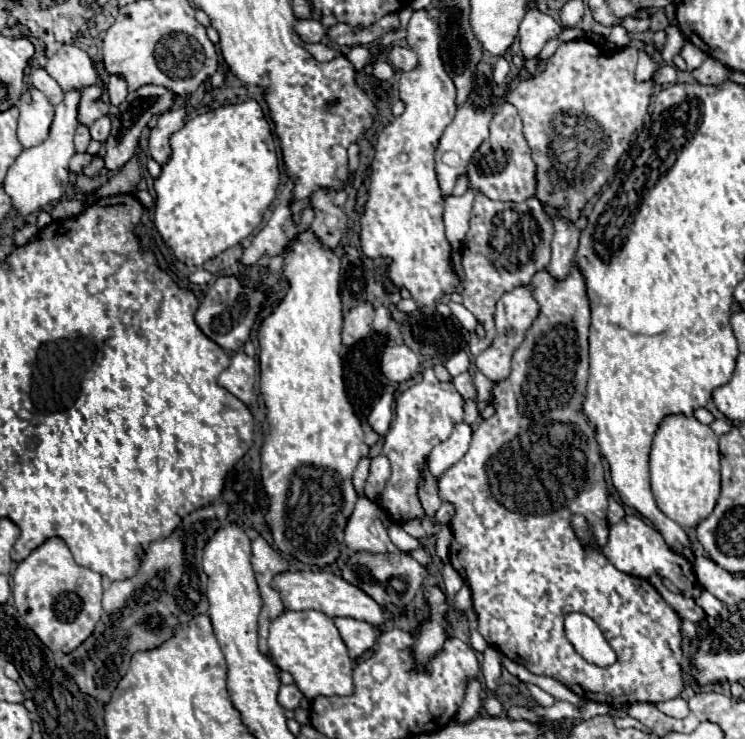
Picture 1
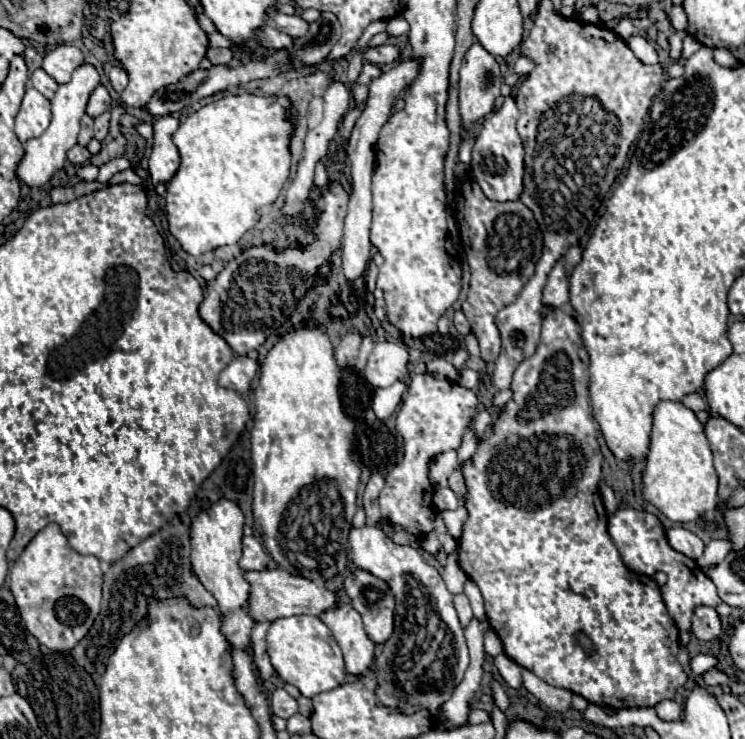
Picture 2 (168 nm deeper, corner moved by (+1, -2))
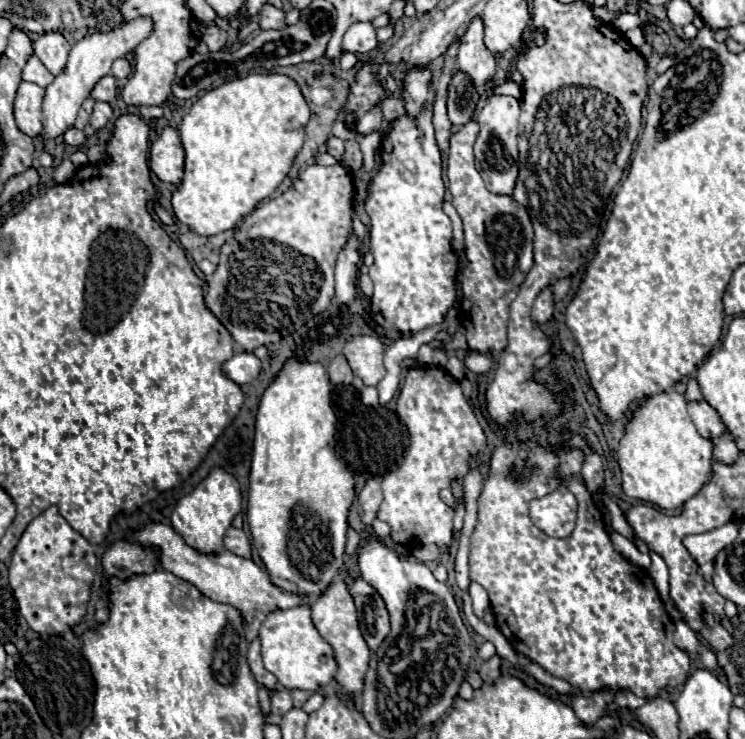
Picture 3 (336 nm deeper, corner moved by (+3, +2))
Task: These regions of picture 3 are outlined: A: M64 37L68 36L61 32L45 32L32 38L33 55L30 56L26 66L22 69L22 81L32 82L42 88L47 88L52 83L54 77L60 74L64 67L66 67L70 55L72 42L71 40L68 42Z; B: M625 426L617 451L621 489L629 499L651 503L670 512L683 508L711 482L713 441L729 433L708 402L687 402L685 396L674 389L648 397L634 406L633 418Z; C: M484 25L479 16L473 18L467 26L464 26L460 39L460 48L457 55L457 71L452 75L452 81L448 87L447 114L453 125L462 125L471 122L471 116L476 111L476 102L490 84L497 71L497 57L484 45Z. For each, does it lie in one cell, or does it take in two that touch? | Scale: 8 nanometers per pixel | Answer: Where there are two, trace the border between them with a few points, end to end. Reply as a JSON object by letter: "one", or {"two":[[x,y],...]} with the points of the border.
{"A":{"two":[[33,55],[43,65],[54,76]]},"B":{"two":[[687,402],[686,408],[695,428],[701,435],[712,441]]},"C":{"two":[[457,71],[462,71],[468,77],[471,86],[479,94]]}}

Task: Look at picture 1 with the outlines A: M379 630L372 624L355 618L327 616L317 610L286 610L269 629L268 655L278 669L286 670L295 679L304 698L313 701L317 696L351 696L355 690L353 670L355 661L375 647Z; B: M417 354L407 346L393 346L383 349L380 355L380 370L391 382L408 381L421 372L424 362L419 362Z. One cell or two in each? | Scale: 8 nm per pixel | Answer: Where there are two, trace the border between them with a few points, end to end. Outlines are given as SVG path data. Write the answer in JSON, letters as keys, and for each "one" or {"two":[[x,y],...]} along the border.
{"A":{"two":[[333,618],[334,626],[340,633],[340,637],[346,645],[348,655],[354,662]]},"B":"one"}

